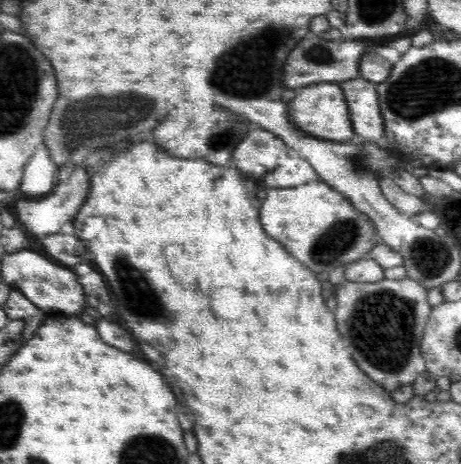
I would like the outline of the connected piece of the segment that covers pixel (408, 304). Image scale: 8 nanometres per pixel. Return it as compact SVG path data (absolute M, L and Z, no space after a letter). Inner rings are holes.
M408 277L400 280L382 279L378 282L358 283L344 281L337 285L336 302L338 308L334 310L338 330L342 332L342 340L348 346L352 358L358 362L358 366L388 393L392 394L399 386L412 385L418 375L427 370L420 352L423 332L428 322L429 314L433 309L426 298L428 290L424 289L418 281Z

